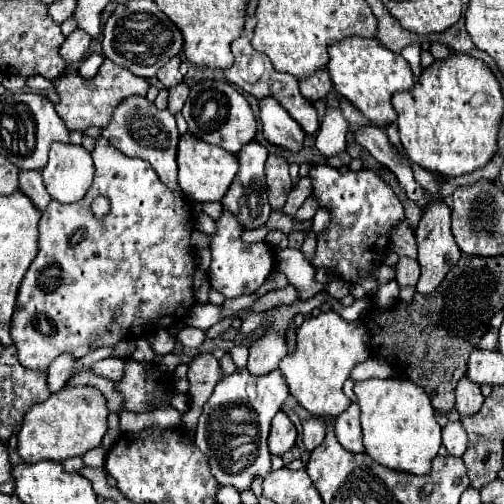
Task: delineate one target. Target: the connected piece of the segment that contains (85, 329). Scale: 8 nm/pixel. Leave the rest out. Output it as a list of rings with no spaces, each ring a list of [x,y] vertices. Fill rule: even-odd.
[[[104,137],[96,139],[92,159],[96,175],[82,201],[70,205],[52,201],[38,225],[38,255],[22,279],[10,333],[18,349],[18,359],[26,369],[46,371],[62,353],[80,359],[98,347],[112,347],[122,339],[148,335],[156,331],[158,323],[160,327],[170,327],[176,321],[182,321],[196,301],[192,285],[196,251],[192,251],[190,245],[194,213],[190,201],[182,191],[170,191],[158,179],[150,163],[122,155],[122,151],[110,147]],[[98,195],[108,197],[112,203],[112,209],[104,219],[96,219],[90,211],[92,199]]]

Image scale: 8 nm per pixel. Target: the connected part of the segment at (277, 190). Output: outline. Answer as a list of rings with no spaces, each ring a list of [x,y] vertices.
[[[268,155],[266,161],[266,187],[268,187],[268,201],[274,211],[280,211],[286,203],[288,193],[292,191],[292,179],[288,175],[288,163],[284,157]]]

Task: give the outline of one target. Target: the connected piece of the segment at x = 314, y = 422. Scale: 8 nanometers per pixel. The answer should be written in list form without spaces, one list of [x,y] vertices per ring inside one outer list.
[[[312,417],[312,419],[302,421],[302,427],[304,427],[304,437],[302,437],[302,441],[304,441],[306,449],[308,449],[308,451],[316,449],[316,447],[324,441],[324,435],[326,435],[326,425],[324,425],[324,421]]]

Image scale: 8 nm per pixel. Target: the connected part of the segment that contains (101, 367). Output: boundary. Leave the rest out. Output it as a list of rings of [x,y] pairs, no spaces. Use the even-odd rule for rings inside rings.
[[[110,357],[110,359],[102,359],[98,363],[92,365],[92,371],[98,373],[98,375],[104,375],[112,381],[120,379],[122,377],[122,359],[116,359],[116,357]]]

